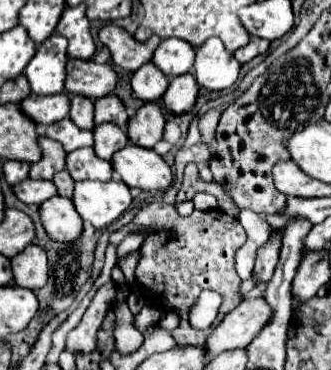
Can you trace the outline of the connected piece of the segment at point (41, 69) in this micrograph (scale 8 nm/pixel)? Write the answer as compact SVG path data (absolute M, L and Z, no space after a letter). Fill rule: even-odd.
M59 35L47 37L39 47L31 65L23 71L35 95L57 95L63 91L67 63L67 41Z

